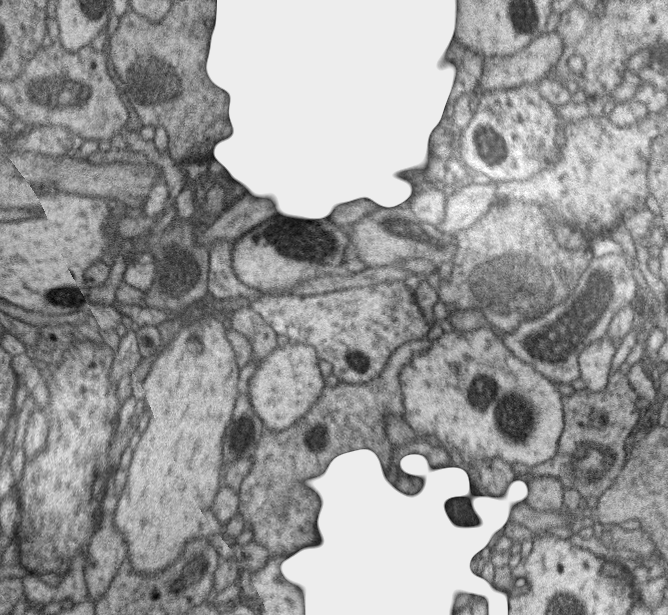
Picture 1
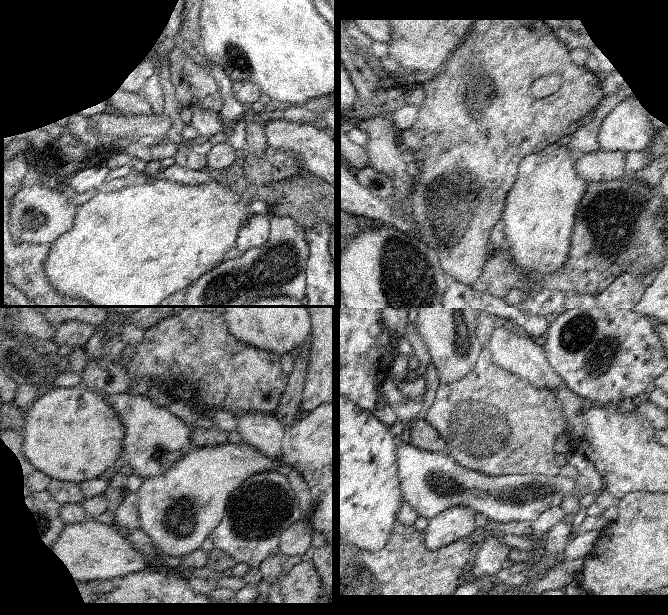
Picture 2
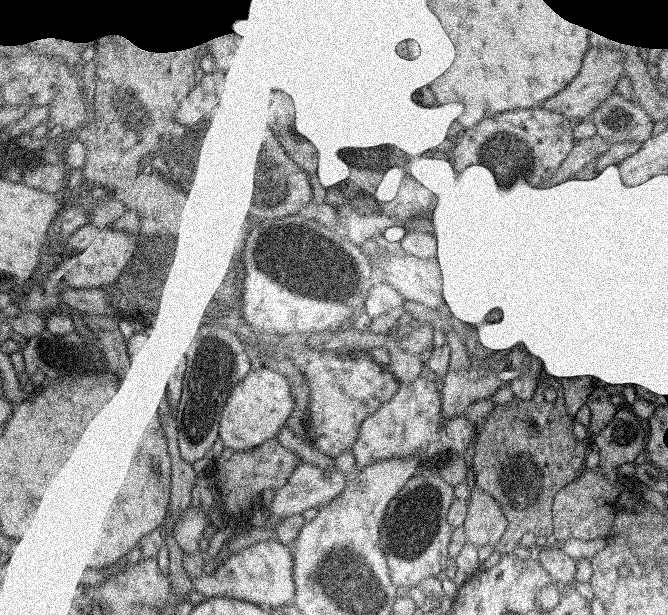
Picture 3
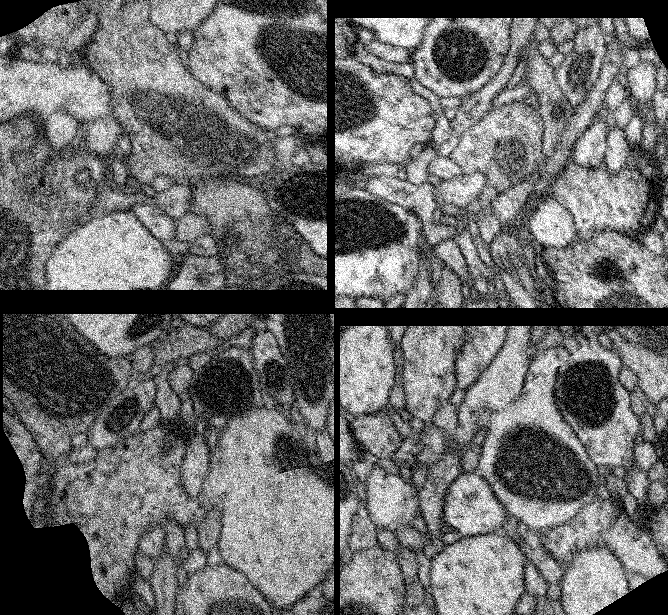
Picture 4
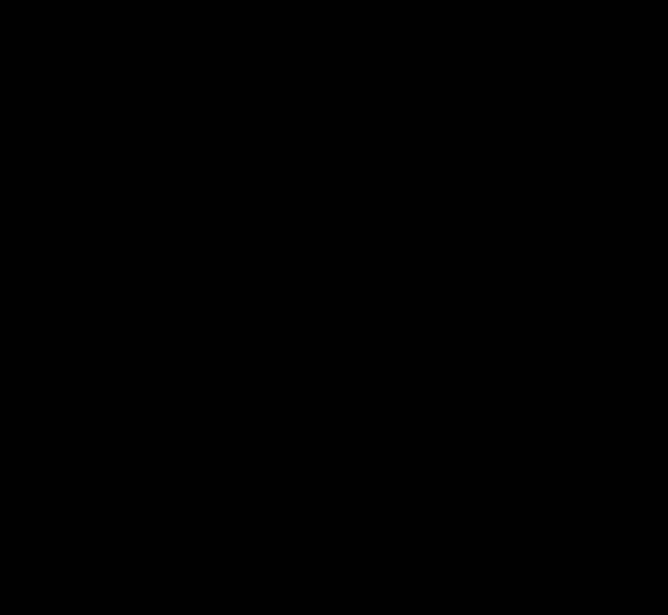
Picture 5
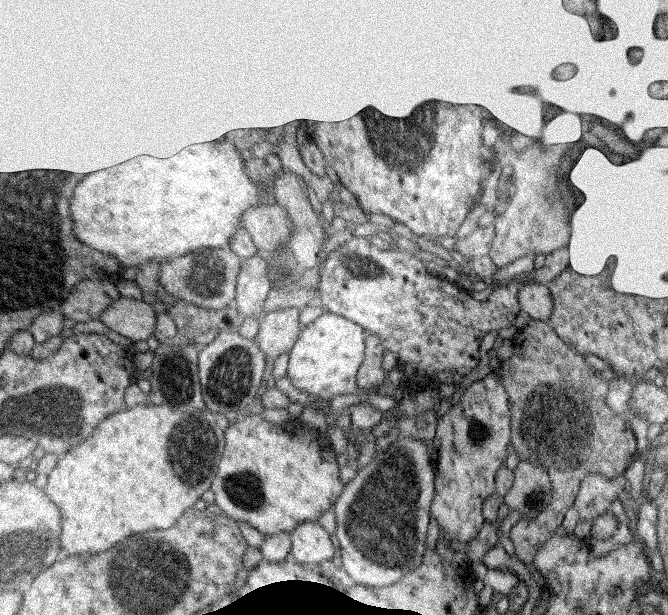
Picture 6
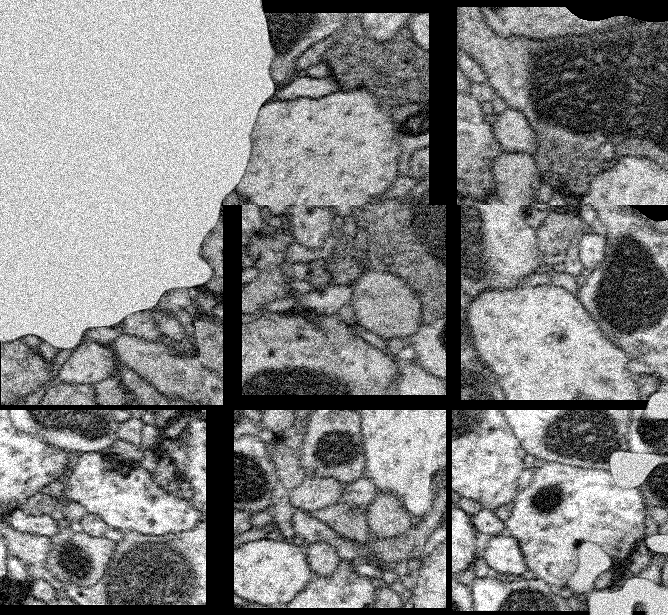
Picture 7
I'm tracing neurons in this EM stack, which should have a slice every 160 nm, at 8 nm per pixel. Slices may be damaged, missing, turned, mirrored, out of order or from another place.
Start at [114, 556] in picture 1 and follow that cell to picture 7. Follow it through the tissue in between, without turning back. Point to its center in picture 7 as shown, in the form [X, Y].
[486, 245]

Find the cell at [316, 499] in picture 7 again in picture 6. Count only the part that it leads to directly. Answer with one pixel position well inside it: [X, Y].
[254, 288]

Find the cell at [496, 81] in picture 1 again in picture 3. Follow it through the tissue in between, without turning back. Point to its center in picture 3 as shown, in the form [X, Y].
[604, 68]

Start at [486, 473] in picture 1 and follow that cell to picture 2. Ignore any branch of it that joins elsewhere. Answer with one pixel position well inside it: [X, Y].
[296, 539]

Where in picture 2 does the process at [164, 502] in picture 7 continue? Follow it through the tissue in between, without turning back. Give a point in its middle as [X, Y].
[261, 510]

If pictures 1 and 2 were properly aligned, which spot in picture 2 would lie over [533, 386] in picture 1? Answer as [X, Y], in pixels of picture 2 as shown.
[396, 500]

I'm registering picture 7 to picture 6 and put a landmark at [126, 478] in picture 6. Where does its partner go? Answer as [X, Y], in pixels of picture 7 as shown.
[566, 365]

